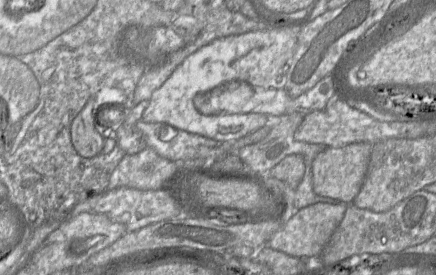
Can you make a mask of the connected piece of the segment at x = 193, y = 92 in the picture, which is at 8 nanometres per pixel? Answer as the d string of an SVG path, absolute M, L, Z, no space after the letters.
M269 28L230 35L213 40L187 56L168 79L157 88L148 100L141 120L146 123L166 123L180 130L199 134L217 141L237 140L267 123L268 116L260 113L202 115L196 107L210 100L211 89L232 80L243 80L255 88L284 88L287 70L297 44L297 31L289 28Z

